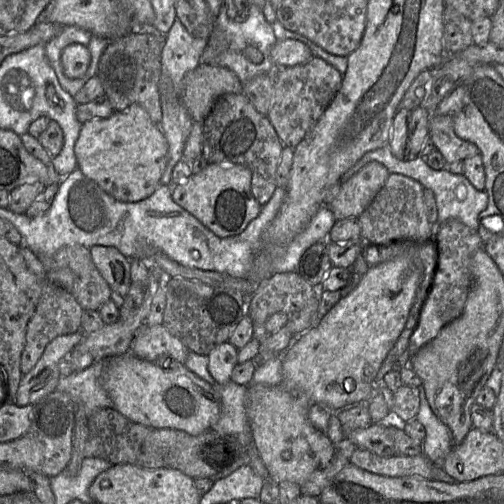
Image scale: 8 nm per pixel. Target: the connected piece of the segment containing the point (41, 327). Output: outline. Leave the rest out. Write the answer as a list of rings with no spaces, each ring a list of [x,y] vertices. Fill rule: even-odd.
[[[45,281],[35,313],[28,322],[26,343],[21,355],[21,372],[26,375],[38,362],[47,345],[56,337],[81,330],[82,308],[68,291]]]

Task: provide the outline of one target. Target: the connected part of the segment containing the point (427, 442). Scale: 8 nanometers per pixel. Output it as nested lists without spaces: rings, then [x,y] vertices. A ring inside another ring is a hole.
[[[421,384],[418,387],[420,393],[420,406],[416,419],[424,426],[426,436],[423,440],[423,454],[434,464],[440,465],[452,449],[452,433],[432,411]]]

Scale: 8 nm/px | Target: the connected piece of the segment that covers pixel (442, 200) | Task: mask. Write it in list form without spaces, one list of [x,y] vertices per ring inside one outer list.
[[[384,146],[365,153],[350,169],[348,169],[340,178],[341,184],[345,183],[354,174],[356,174],[367,163],[377,161],[383,164],[389,173],[399,173],[418,181],[424,188],[433,191],[438,218],[435,226],[440,226],[449,220],[458,220],[471,229],[478,229],[479,215],[488,205],[488,194],[485,190],[477,190],[464,174],[454,174],[448,169],[434,170],[427,165],[425,158],[417,155],[406,160],[398,159],[394,156],[389,146]]]

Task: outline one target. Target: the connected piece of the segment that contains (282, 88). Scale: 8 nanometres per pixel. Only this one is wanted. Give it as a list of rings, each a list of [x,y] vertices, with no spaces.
[[[313,56],[308,62],[275,68],[269,118],[284,146],[296,147],[321,118],[342,84],[342,74],[325,60]]]

